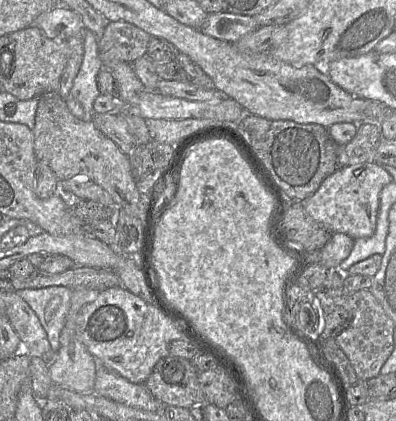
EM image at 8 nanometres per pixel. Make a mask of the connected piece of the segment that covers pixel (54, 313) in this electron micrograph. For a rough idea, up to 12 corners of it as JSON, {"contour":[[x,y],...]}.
{"contour":[[72,290],[17,291],[37,315],[52,349],[59,349]]}

